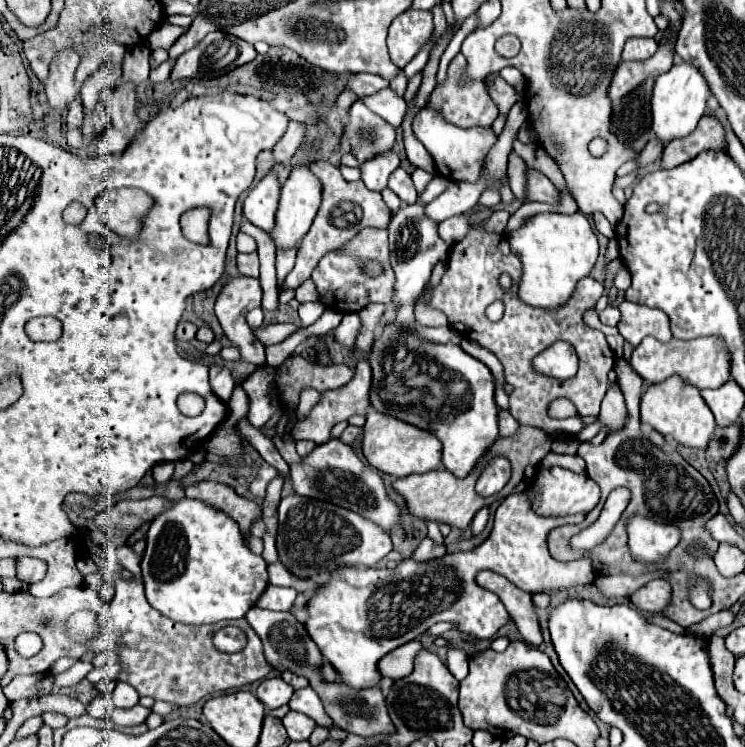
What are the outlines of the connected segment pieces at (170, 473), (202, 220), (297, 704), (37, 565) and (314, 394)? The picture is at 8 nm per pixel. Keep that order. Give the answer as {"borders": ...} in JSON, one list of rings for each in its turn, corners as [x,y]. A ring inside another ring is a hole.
{"borders":[[[[170,461],[158,463],[158,465],[154,465],[152,471],[154,471],[154,481],[156,481],[158,485],[166,485],[166,483],[170,483],[172,477],[174,477],[174,463],[170,463]]],[[[194,209],[190,213],[186,213],[180,223],[182,223],[182,233],[200,245],[208,245],[210,237],[208,237],[208,211],[206,209]]],[[[308,685],[304,689],[298,689],[294,691],[292,699],[290,699],[290,709],[292,711],[300,711],[300,713],[306,713],[308,717],[312,717],[316,723],[320,726],[332,728],[333,721],[326,715],[324,707],[322,707],[322,701],[318,697],[318,693]]],[[[20,557],[18,561],[18,579],[24,583],[36,583],[46,575],[46,565],[44,561],[36,557]]],[[[304,387],[300,391],[300,403],[298,403],[298,409],[296,409],[296,415],[298,419],[304,419],[308,415],[308,411],[314,407],[314,403],[318,403],[320,399],[320,393],[312,387]]]]}

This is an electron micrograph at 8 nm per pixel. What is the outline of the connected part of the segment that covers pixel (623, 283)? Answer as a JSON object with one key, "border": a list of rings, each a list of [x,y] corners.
{"border":[[[620,263],[620,267],[618,267],[618,271],[616,271],[614,285],[616,285],[618,289],[622,289],[622,291],[626,291],[628,285],[630,285],[630,273],[628,273],[628,269],[624,269],[622,263]]]}

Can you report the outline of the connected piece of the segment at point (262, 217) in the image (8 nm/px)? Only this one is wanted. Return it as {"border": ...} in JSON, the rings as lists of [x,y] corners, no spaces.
{"border":[[[270,171],[260,179],[256,187],[250,189],[248,197],[244,199],[244,215],[252,225],[270,233],[276,225],[278,201],[280,201],[280,181],[278,175]]]}

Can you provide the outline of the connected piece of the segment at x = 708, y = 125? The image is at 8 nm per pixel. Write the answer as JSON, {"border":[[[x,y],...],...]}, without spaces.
{"border":[[[706,113],[700,119],[700,125],[688,137],[670,141],[664,147],[662,169],[674,169],[676,165],[692,161],[692,157],[698,157],[702,151],[724,153],[726,149],[728,149],[728,141],[726,141],[726,127],[722,119]]]}

